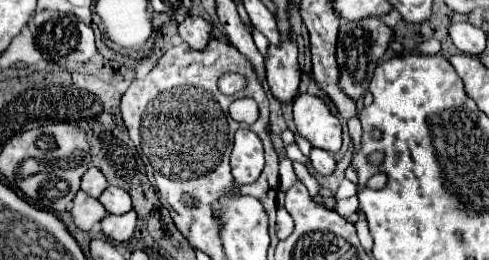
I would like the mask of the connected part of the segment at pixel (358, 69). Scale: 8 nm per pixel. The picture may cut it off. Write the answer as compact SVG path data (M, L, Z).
M366 18L360 22L340 24L338 46L336 46L336 58L338 58L338 68L340 68L340 82L338 84L342 86L342 92L348 98L352 98L354 102L358 98L362 98L362 94L368 90L374 68L376 68L378 60L382 58L382 54L386 52L390 36L392 36L392 28L384 26L378 18Z

